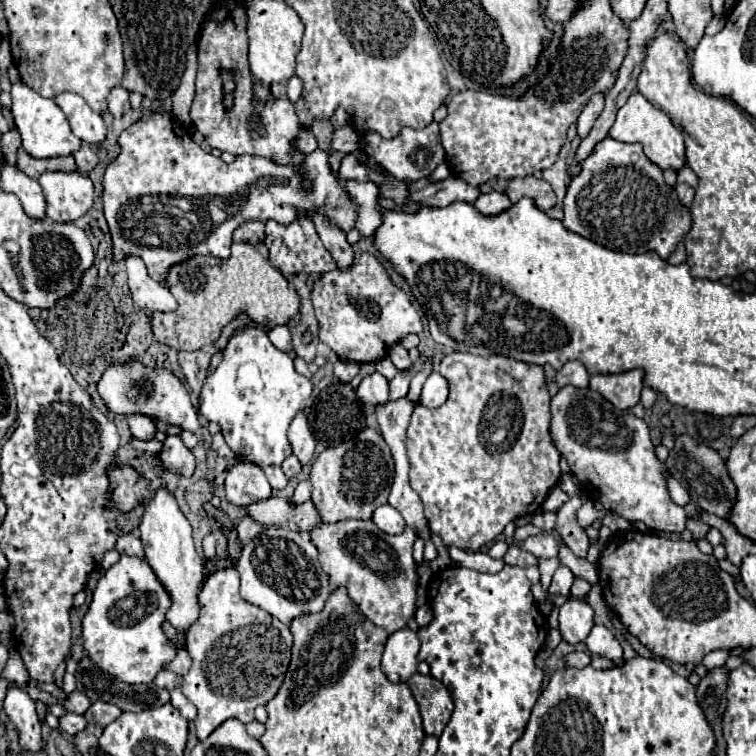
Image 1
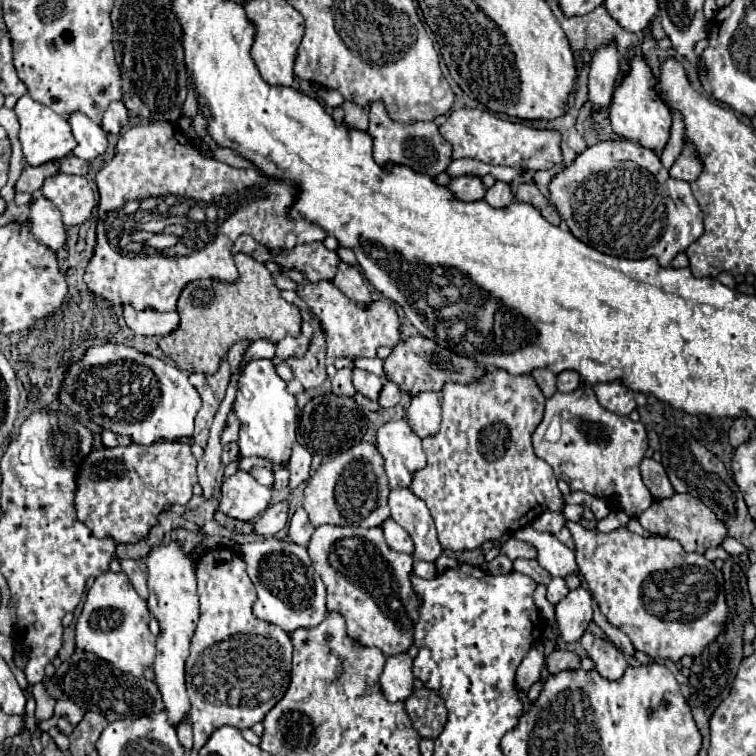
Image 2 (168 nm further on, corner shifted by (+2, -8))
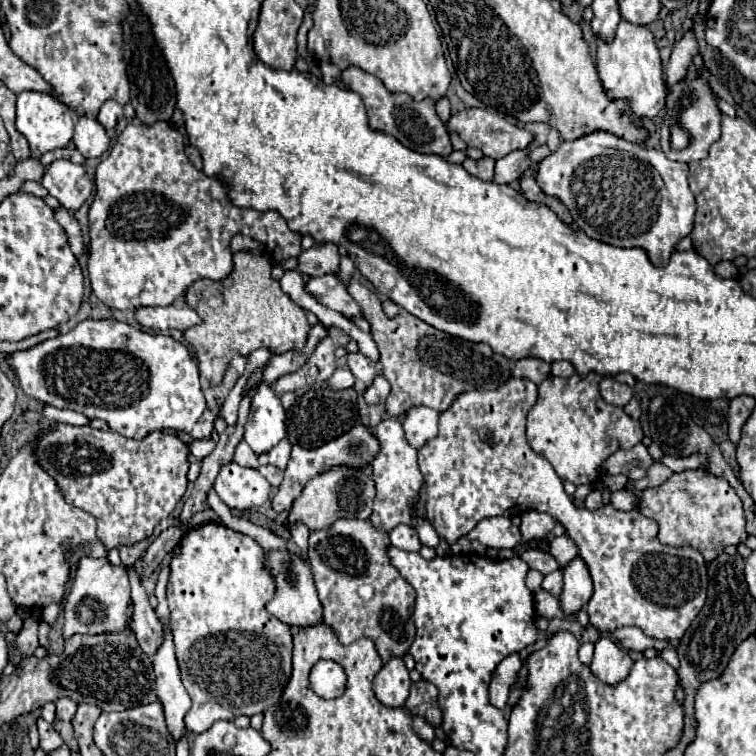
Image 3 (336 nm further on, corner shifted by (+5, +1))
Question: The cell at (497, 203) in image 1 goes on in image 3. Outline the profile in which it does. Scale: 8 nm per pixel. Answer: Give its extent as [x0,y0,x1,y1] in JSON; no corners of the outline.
[494,150,530,184]

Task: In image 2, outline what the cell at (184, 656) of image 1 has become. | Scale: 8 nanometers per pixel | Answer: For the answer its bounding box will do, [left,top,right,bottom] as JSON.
[145,541,199,725]

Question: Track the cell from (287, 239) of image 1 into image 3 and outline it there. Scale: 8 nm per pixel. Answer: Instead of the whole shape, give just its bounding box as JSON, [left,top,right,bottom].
[298,244,340,276]

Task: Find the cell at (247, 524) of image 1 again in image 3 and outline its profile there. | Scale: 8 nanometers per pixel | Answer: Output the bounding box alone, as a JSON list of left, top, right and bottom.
[272,426,380,512]

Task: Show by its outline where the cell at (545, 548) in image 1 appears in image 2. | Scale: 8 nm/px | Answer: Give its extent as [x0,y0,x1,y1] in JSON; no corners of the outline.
[501,537,537,561]

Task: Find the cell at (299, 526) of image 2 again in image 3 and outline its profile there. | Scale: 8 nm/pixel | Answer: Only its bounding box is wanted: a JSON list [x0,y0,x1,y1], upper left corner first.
[290,524,310,548]

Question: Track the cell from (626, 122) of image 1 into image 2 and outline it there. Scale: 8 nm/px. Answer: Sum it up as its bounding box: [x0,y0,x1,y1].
[609,55,671,155]

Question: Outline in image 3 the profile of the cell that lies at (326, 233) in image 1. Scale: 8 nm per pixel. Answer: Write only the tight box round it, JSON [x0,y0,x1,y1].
[348,280,512,416]

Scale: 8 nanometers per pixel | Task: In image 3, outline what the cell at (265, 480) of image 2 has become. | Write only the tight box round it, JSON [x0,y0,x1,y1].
[234,440,258,468]

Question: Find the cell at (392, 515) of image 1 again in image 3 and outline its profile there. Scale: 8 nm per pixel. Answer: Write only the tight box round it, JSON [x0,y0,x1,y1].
[390,524,422,552]

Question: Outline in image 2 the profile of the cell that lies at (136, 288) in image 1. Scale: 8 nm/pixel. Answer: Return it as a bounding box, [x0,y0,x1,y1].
[123,303,179,337]

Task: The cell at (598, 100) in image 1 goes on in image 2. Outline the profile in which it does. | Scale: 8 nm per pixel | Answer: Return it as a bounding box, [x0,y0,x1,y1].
[589,43,621,113]

